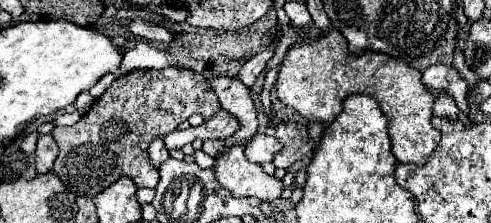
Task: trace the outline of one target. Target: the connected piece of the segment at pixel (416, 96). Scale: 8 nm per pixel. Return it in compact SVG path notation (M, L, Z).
M335 29L313 41L309 41L307 33L299 35L301 41L285 53L285 59L279 65L275 83L277 97L287 107L299 111L307 121L329 125L341 111L341 103L347 95L369 95L379 103L383 115L389 117L389 139L397 161L415 165L427 163L427 157L437 147L441 133L431 125L433 95L425 85L421 85L421 73L391 55L375 51L365 51L361 55L349 53L345 37Z

